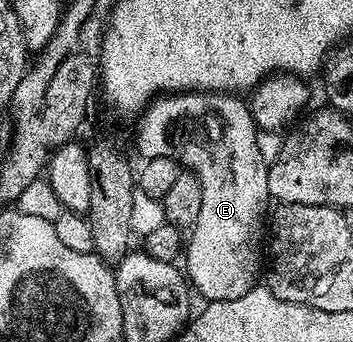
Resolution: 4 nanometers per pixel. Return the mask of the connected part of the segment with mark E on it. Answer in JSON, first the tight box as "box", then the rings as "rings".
{"box":[134,91,269,303],"rings":[[[186,91],[183,93],[164,93],[158,97],[158,107],[150,109],[145,106],[139,112],[138,118],[142,120],[142,137],[134,137],[134,147],[140,154],[140,157],[153,159],[154,157],[170,157],[180,164],[181,168],[193,171],[198,177],[198,181],[202,185],[202,209],[198,212],[198,221],[190,228],[189,237],[186,239],[186,255],[188,251],[188,267],[186,266],[186,275],[190,280],[191,286],[201,295],[201,300],[217,303],[218,301],[230,301],[234,297],[242,297],[242,293],[246,293],[252,287],[257,286],[258,276],[262,271],[262,220],[264,215],[264,202],[269,202],[268,194],[268,169],[264,159],[261,158],[260,150],[256,144],[256,134],[258,128],[252,119],[249,106],[243,99],[236,99],[232,93],[217,93],[214,91]]]}

